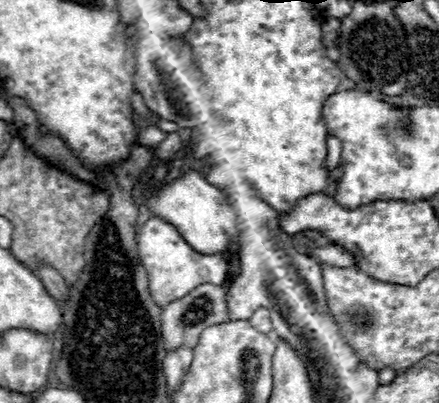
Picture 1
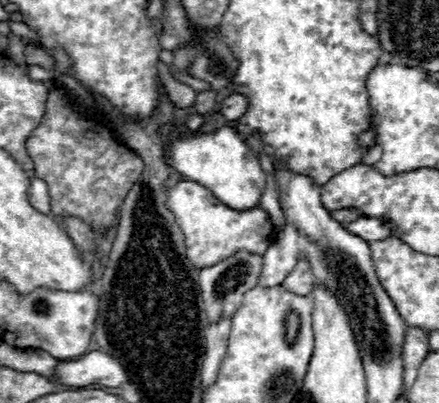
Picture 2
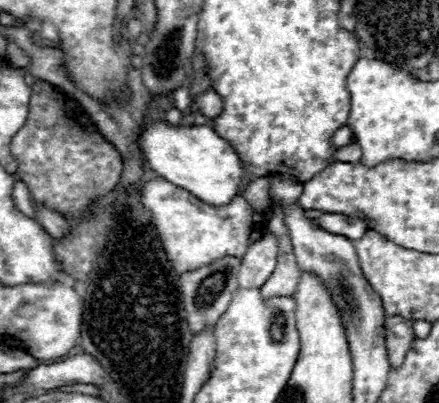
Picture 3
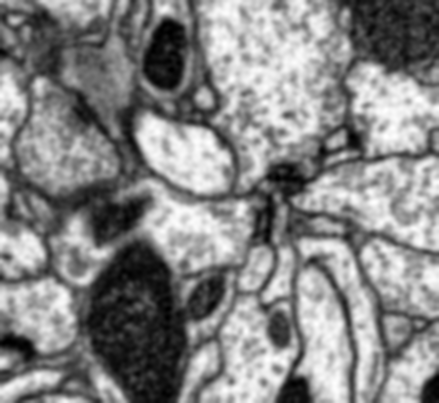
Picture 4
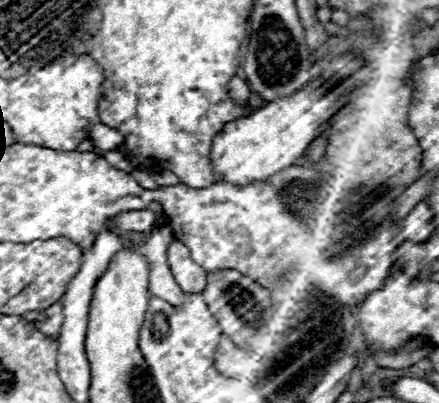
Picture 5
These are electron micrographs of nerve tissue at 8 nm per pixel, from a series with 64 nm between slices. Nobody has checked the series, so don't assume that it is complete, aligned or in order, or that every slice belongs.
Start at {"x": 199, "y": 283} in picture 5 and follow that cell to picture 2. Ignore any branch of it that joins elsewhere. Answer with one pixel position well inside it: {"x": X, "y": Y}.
{"x": 338, "y": 259}

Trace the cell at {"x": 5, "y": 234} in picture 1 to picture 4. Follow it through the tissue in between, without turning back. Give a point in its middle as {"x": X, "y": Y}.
{"x": 20, "y": 209}

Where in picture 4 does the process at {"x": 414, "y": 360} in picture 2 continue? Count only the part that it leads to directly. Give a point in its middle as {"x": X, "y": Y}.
{"x": 396, "y": 329}

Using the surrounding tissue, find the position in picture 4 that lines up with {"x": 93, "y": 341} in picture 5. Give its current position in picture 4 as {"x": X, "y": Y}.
{"x": 347, "y": 347}

